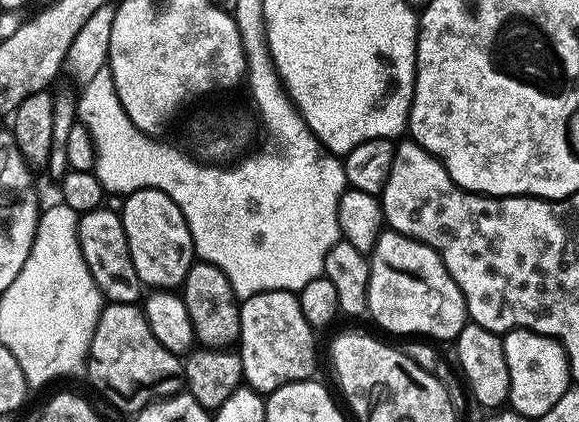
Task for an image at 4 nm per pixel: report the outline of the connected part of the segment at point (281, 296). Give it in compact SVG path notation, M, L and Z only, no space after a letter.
M263 291L240 303L238 354L244 370L243 382L253 391L269 393L290 382L311 380L316 375L316 339L314 328L302 317L299 298L290 291Z

